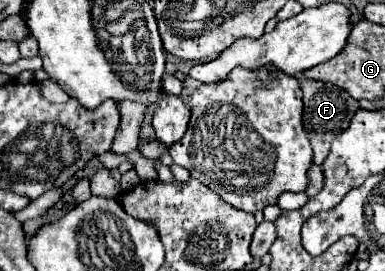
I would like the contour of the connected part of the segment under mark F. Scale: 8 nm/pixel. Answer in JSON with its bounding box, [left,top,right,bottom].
[300,79,360,165]

